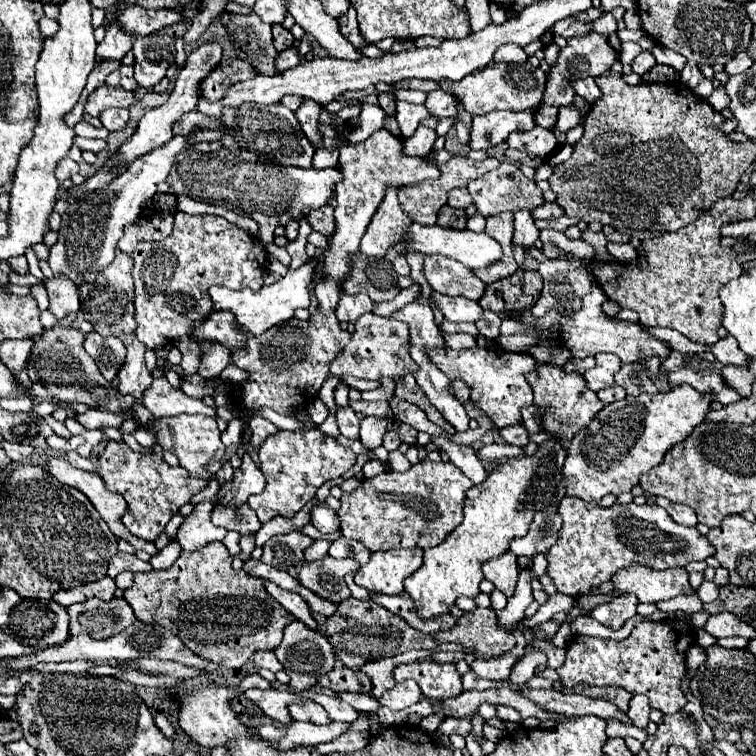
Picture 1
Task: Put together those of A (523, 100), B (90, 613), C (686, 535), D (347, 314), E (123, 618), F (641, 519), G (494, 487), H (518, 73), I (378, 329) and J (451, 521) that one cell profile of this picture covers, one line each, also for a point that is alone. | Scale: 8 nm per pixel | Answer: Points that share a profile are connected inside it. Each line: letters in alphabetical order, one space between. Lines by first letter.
A H
B E
C F
D
G
I
J

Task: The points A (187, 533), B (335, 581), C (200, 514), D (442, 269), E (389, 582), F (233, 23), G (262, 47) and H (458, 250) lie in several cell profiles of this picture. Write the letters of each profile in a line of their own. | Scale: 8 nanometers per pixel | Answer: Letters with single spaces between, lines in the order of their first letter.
A C
B
D
E
F G
H

